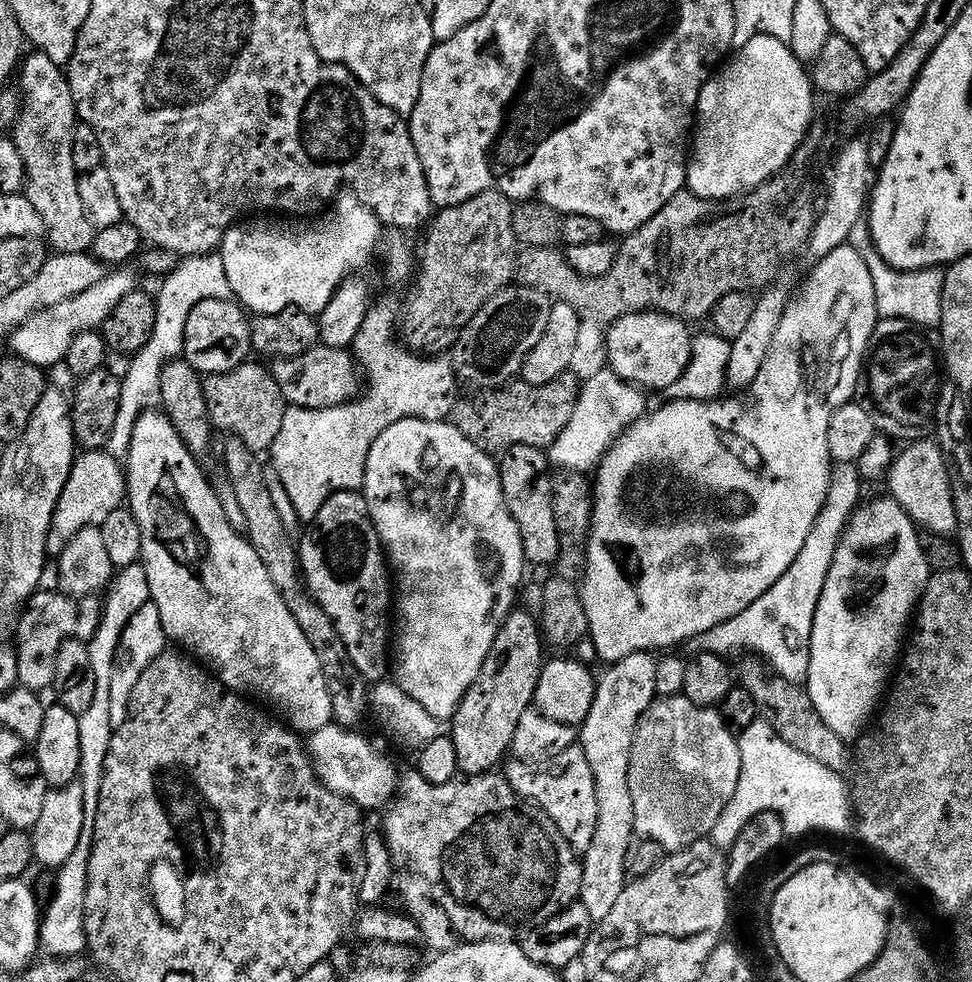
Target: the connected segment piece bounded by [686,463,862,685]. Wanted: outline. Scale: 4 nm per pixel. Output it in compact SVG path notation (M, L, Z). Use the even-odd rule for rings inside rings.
M855 463L839 465L832 473L826 502L790 570L786 570L786 574L782 574L782 578L778 578L778 582L774 582L774 586L770 586L770 590L766 590L766 594L762 594L754 606L742 610L742 614L730 618L730 622L689 640L687 651L690 650L692 654L713 652L715 656L725 658L732 658L735 652L751 654L774 670L779 679L803 685L810 670L815 612L830 574L830 566L834 566L834 554L838 554L840 540L853 514L861 507L860 487L862 481Z

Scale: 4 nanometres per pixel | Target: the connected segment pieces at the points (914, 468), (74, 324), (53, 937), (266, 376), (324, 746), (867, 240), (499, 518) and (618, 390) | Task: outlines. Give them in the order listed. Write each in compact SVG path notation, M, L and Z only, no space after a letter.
M932 438L917 440L905 448L908 448L905 452L897 451L892 469L886 477L886 485L888 484L889 490L892 491L889 492L891 499L896 500L902 510L906 510L917 529L925 533L933 532L936 536L955 537L956 507L952 493L952 472L943 448Z
M128 270L111 271L105 275L102 282L98 282L98 286L90 286L90 290L31 316L23 326L12 333L11 351L26 362L45 370L51 369L51 364L64 362L74 338L83 332L91 332L104 325L106 318L110 318L114 306L118 306L118 302L122 302L122 298L126 298L126 294L130 294L137 287L135 278L124 271Z
M82 832L82 838L78 838L78 847L74 854L58 870L60 876L56 880L56 893L52 896L48 908L43 909L40 922L41 949L48 952L52 958L76 958L88 946L88 935L84 933L84 907L86 906L86 890L88 889L88 863L92 847L88 845L88 832Z
M255 362L236 367L225 375L207 377L204 383L208 417L220 433L239 438L251 452L267 453L282 428L282 418L288 407L278 384L273 381L267 367Z
M335 722L322 726L322 730L311 733L306 740L306 752L311 759L315 775L318 777L319 783L329 792L343 799L351 800L362 810L376 808L379 804L391 805L398 795L396 768L366 737L359 736L358 733L359 731L356 730L342 728Z
M864 222L852 232L850 244L863 254L866 266L870 270L870 278L874 278L876 310L883 319L905 320L925 330L939 329L944 289L944 272L940 268L927 268L921 272L894 270L876 253L876 249L872 246L872 238L868 235L868 225Z
M403 420L394 422L390 430L386 430L374 442L370 450L370 458L366 462L364 487L362 494L368 503L374 526L380 535L380 543L384 546L386 559L394 573L394 616L400 619L400 645L394 648L394 682L418 706L423 706L431 716L441 722L451 721L455 716L462 698L474 686L494 640L498 638L498 630L504 625L504 620L517 607L516 595L520 592L520 583L524 580L526 561L522 550L522 534L518 534L518 522L510 514L504 501L504 491L500 481L500 470L497 461L489 453L484 452L470 438L466 438L455 426L455 423L439 420Z
M609 368L583 381L569 425L548 449L549 461L565 471L593 473L621 434L647 413L646 396L643 389L618 377Z

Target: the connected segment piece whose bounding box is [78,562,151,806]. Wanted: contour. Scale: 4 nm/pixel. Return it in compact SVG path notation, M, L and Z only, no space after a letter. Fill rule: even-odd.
M135 562L122 572L117 571L109 584L102 606L99 628L87 643L89 664L94 676L94 698L88 710L79 715L78 731L81 736L81 761L78 783L83 787L83 805L98 806L101 797L102 778L105 772L106 754L109 753L112 733L110 722L110 685L113 674L114 658L117 656L118 642L121 641L123 630L130 620L142 608L151 603L149 579L146 578L144 567Z

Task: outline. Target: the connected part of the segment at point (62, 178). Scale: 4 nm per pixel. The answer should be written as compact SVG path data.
M33 51L23 57L22 67L18 72L19 76L20 88L24 91L24 100L22 96L22 107L14 121L10 139L24 163L28 201L30 206L34 206L34 210L38 210L38 218L43 231L44 228L48 231L49 241L47 240L47 243L57 253L78 254L79 252L88 252L92 247L98 229L86 218L86 210L82 210L80 182L78 171L76 172L76 152L72 149L76 144L78 117L65 69L61 65L53 63L50 58L46 58L46 54Z

